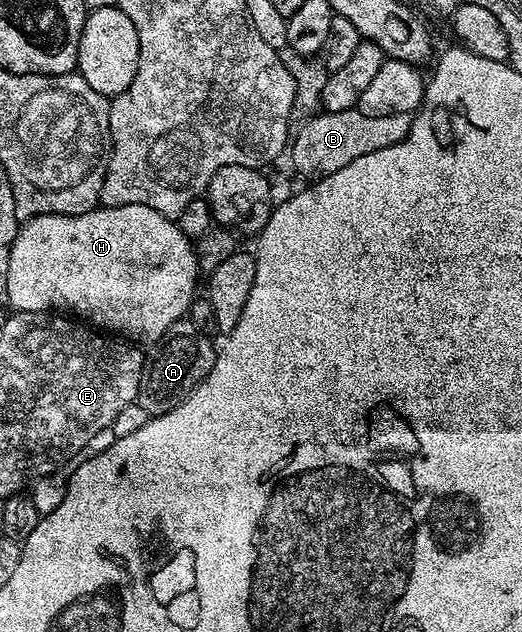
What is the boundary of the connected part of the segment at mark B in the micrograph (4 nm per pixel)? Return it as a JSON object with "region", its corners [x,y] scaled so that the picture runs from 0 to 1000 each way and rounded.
{"region":[[[682,171],[657,174],[655,177],[609,176],[609,184],[600,184],[577,204],[567,204],[557,222],[557,241],[561,234],[561,259],[590,282],[613,282],[642,275],[642,269],[657,269],[680,250],[695,244],[718,244],[718,237],[736,237],[739,231],[757,231],[757,225],[776,222],[791,198],[791,184],[785,180],[739,180],[734,187],[703,187],[703,180],[684,176]]]}

